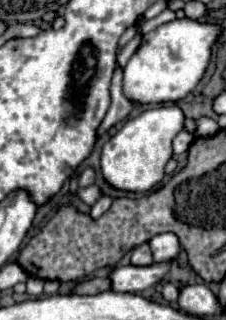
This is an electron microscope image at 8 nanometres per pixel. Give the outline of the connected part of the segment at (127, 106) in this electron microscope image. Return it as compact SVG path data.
M115 68L113 80L111 80L111 106L109 106L101 126L97 128L97 138L107 134L107 130L111 126L115 126L117 122L123 122L131 114L131 110L133 110L133 102L123 96L123 72L119 68Z

